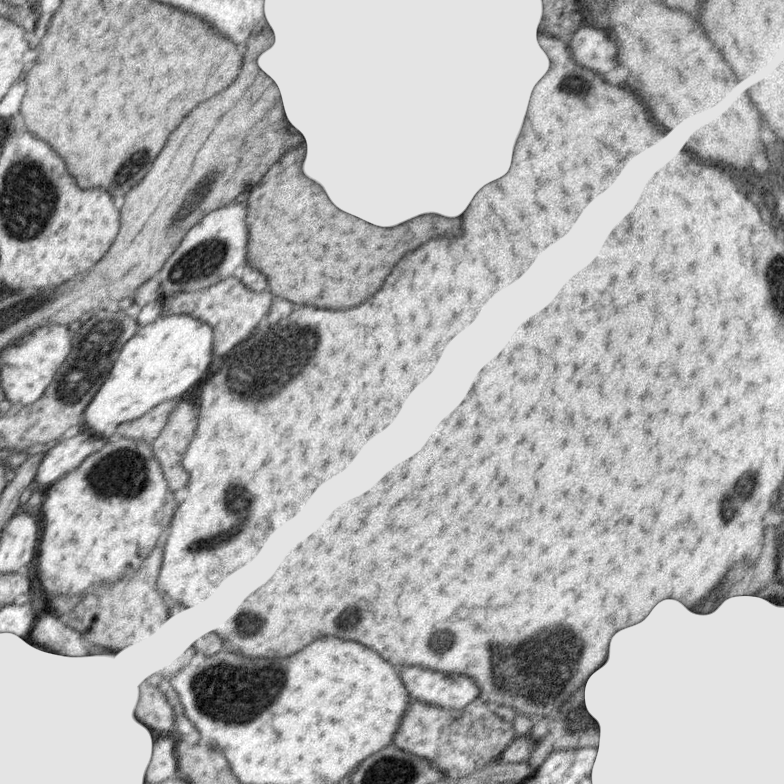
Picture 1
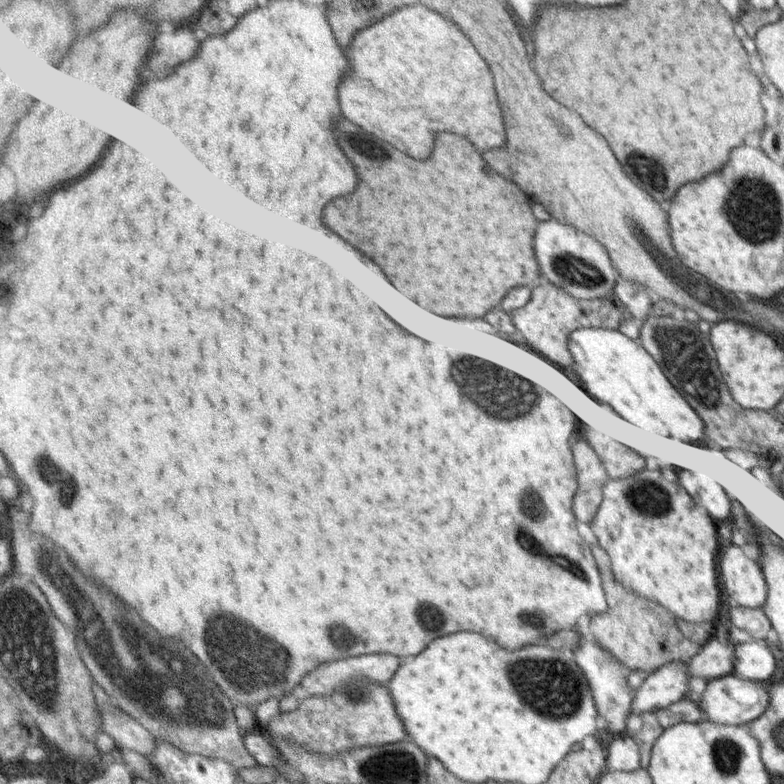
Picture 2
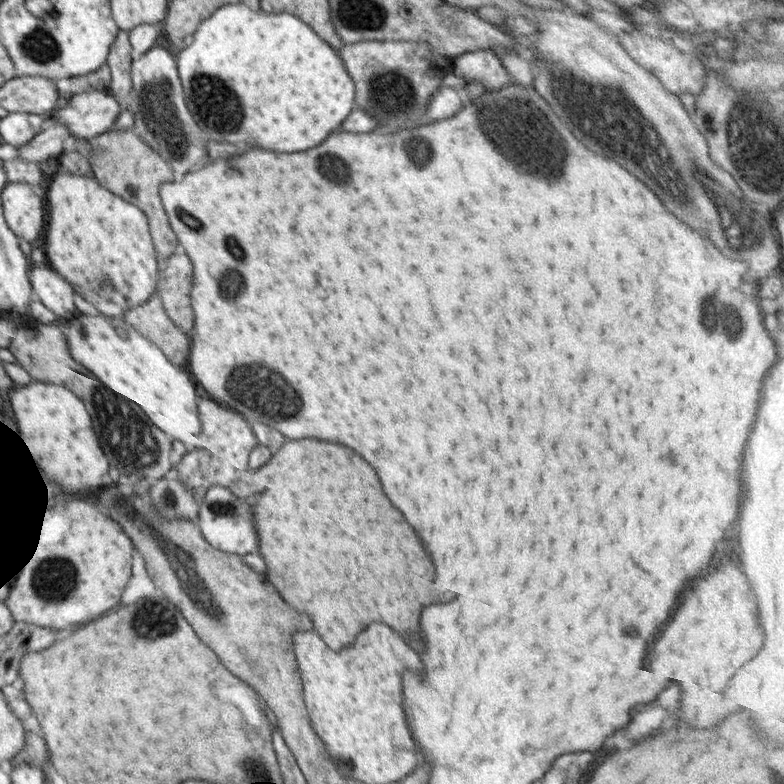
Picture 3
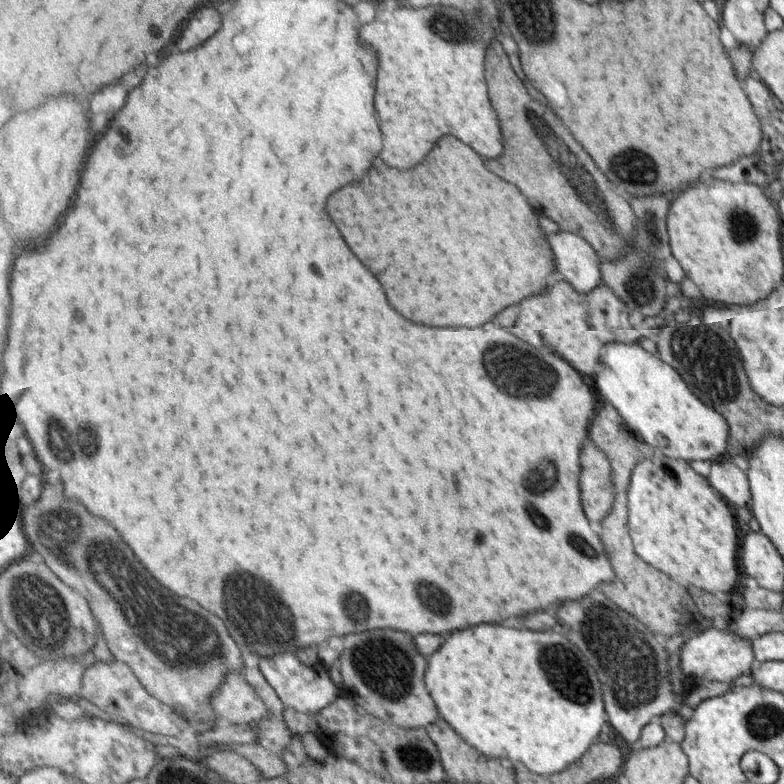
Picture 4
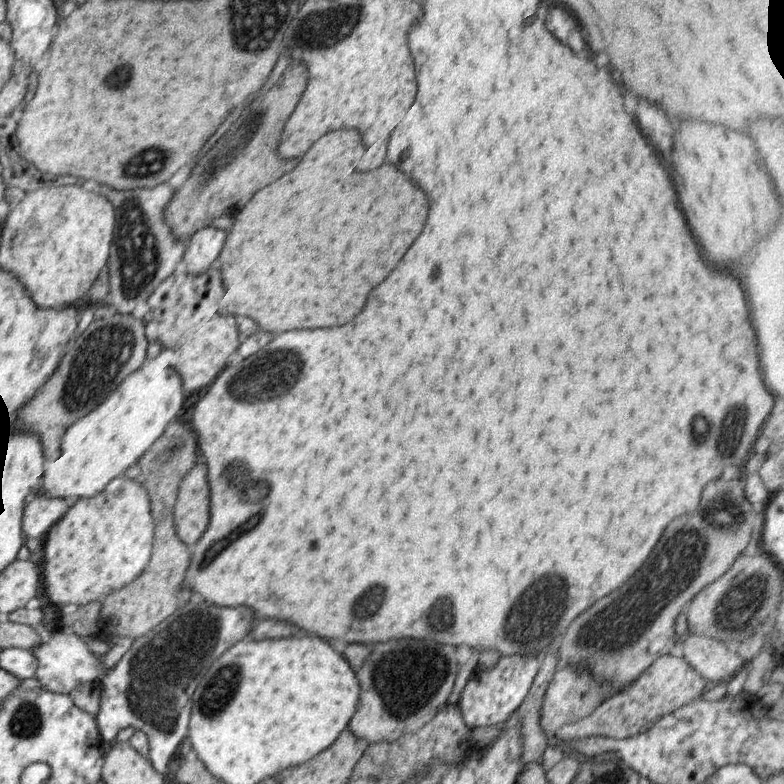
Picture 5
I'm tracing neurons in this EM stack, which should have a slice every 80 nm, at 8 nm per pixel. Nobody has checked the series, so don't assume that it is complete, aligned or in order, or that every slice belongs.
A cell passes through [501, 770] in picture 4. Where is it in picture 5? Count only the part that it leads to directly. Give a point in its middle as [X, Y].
[324, 776]

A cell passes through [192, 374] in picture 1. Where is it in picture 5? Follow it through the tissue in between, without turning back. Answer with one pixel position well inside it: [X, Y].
[119, 431]

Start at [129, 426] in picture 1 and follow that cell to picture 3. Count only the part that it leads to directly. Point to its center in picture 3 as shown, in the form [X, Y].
[148, 319]

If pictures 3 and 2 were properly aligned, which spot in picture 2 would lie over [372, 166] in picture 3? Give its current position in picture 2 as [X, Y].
[383, 616]

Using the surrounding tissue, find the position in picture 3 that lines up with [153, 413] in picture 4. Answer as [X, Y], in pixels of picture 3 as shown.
[637, 359]

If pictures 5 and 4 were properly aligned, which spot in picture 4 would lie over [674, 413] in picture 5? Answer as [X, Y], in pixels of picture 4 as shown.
[109, 409]

